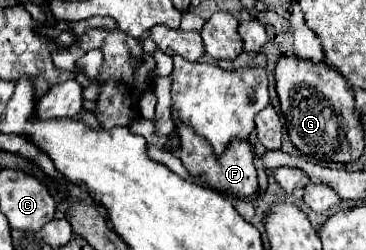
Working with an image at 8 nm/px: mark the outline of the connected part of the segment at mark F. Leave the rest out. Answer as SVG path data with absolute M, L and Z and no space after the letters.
M179 127L179 135L181 135L181 149L179 149L179 159L183 161L185 169L189 171L189 175L193 179L203 181L209 189L233 197L233 199L247 199L247 197L255 197L259 195L259 183L257 183L257 169L253 163L253 151L249 147L247 141L231 141L231 145L227 147L227 151L223 155L215 155L211 151L211 145L193 133L191 127Z

